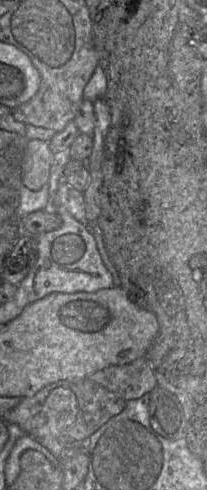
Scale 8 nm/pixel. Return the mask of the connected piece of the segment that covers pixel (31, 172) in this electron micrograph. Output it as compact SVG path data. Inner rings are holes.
M29 139L22 159L22 183L30 190L48 185L53 152L48 141Z

